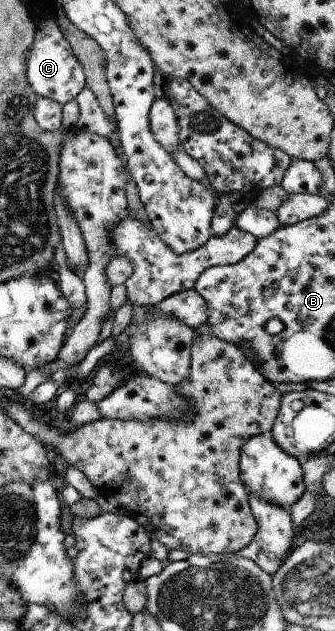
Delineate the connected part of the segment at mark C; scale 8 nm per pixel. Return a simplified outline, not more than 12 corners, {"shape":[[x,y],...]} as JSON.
{"shape":[[42,16],[28,52],[28,82],[64,105],[84,68],[55,20]]}

